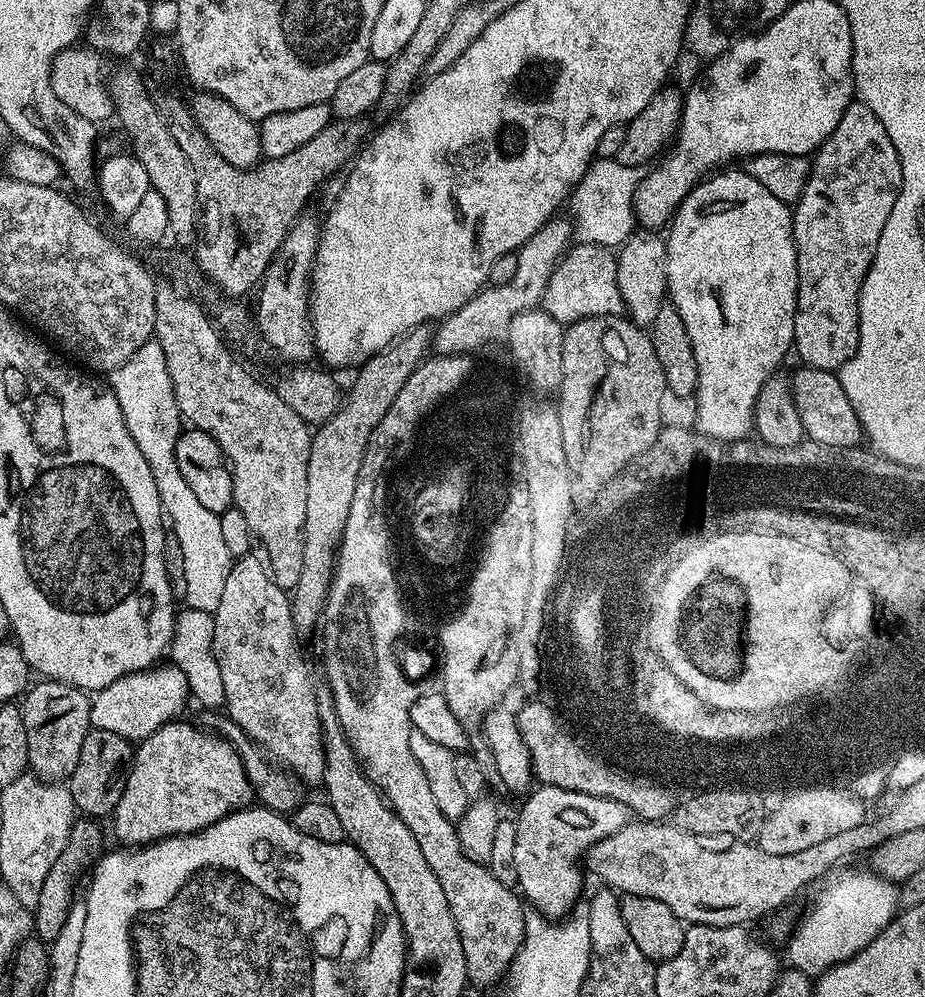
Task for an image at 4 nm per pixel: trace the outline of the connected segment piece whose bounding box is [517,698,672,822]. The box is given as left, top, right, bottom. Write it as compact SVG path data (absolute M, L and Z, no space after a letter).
M540 698L532 701L529 699L521 705L517 714L518 730L532 759L533 777L537 781L540 780L541 785L616 800L628 809L629 813L636 815L637 812L640 815L637 817L644 822L660 822L671 813L672 793L669 789L658 790L646 782L634 782L627 779L624 774L619 775L617 771L613 771L611 766L600 761L598 756L581 752L571 740L565 739L561 732L557 731L556 724L552 724L552 716L544 712L544 703L545 701Z

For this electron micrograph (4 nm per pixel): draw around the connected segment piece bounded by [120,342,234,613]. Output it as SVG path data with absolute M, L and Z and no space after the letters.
M149 342L144 345L142 352L148 355L148 392L144 388L137 390L136 409L133 412L131 398L126 394L120 396L122 410L125 414L130 413L124 418L126 430L130 430L130 438L138 442L138 450L142 450L142 458L146 458L150 466L150 474L154 474L154 486L158 486L161 509L166 513L171 535L172 532L176 535L176 544L180 547L180 564L184 567L183 603L194 610L214 613L218 610L218 602L222 602L226 574L230 574L234 557L230 550L226 550L226 542L222 539L219 515L206 510L206 506L198 502L198 497L190 491L190 486L186 486L186 478L182 478L182 472L178 470L176 443L182 431L182 417L172 393L162 346Z

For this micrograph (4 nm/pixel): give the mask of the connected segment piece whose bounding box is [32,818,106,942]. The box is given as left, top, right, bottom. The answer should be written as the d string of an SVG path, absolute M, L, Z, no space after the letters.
M92 818L77 819L73 823L62 854L58 854L54 866L50 866L50 874L46 874L46 882L42 882L42 894L38 894L32 918L35 939L51 942L58 936L58 930L62 928L62 922L66 922L66 914L74 899L72 891L76 888L76 879L79 878L80 872L87 873L105 851L104 836L96 824L99 823Z

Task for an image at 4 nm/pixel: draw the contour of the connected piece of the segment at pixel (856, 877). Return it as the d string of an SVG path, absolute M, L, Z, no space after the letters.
M847 868L837 871L823 885L825 888L817 894L816 901L813 902L812 909L805 914L800 928L793 927L787 937L788 960L792 963L789 965L797 972L805 972L809 978L819 978L834 965L846 962L852 956L866 950L866 946L870 946L870 942L874 942L874 938L878 938L878 934L882 934L882 930L890 923L897 911L896 896L898 900L898 888L893 881L885 880L884 877L877 875L872 870L863 872L860 868Z

